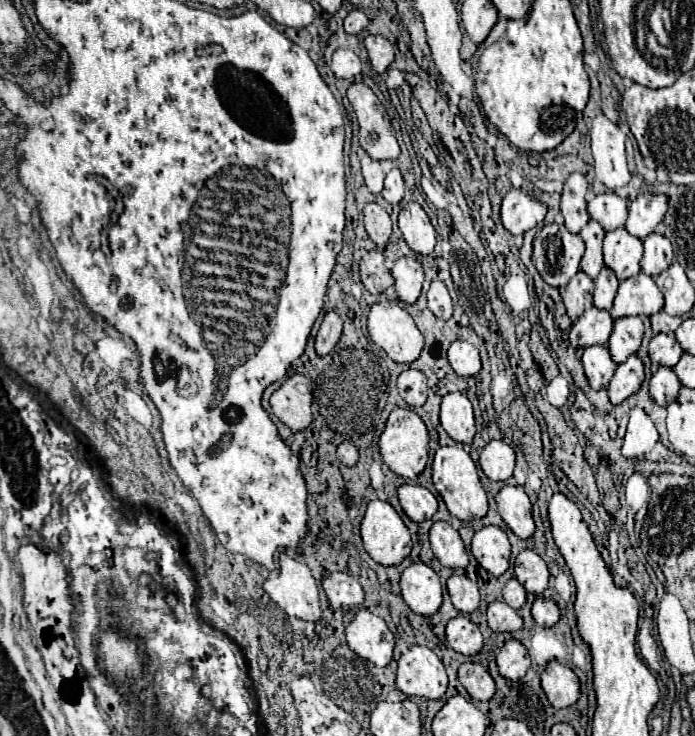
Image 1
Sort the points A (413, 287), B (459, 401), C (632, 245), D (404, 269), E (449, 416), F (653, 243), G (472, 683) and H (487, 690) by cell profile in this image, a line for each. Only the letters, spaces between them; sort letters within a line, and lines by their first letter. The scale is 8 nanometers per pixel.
A D
B E
C
F
G H

